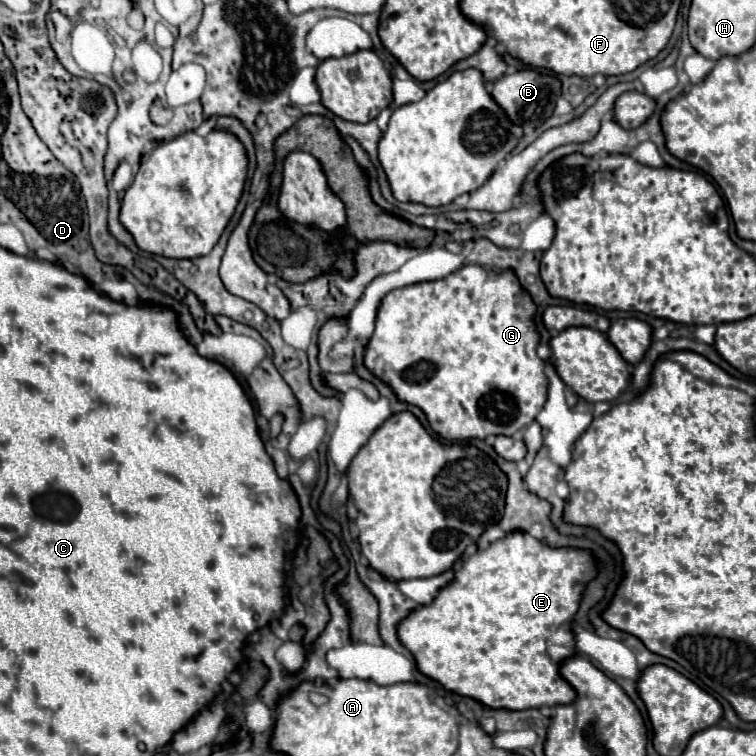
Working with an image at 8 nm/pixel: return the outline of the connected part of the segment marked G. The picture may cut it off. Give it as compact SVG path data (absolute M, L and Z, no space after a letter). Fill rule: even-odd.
M464 265L458 271L450 273L444 279L436 279L436 281L426 281L426 283L414 283L408 287L400 287L390 291L378 309L378 319L376 319L376 329L374 335L370 337L368 345L366 345L366 353L364 353L364 363L366 367L380 379L388 381L392 385L392 389L396 391L400 401L418 405L426 417L430 427L444 439L448 441L468 441L468 439L486 439L488 435L514 435L518 429L530 425L534 421L534 417L538 415L538 411L544 407L546 397L548 397L548 377L544 373L544 361L536 355L536 347L540 343L540 335L536 331L534 325L534 317L536 317L536 307L534 301L530 299L530 295L526 295L526 291L522 291L522 285L518 283L518 277L514 275L514 271L488 271L482 265Z

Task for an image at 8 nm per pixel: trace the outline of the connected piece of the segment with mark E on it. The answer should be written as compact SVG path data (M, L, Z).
M512 531L508 533L504 539L494 541L490 547L476 551L472 557L468 557L462 565L462 569L458 569L454 573L454 581L444 587L436 599L430 605L422 605L418 609L414 609L400 625L398 625L398 637L400 641L406 645L406 649L414 655L418 669L436 679L438 683L442 683L448 691L454 691L458 695L466 695L466 697L474 697L478 701L482 701L488 707L494 709L512 709L512 711L520 711L520 709L530 709L530 707L546 707L546 705L568 705L576 699L576 691L574 687L570 687L570 683L566 683L566 679L562 679L560 675L560 667L566 659L574 657L576 651L576 639L572 633L572 623L576 617L576 611L580 607L582 595L588 587L588 583L598 575L598 567L594 561L594 555L586 549L576 549L576 547L548 547L544 541L534 539L532 535L524 533L524 531Z

